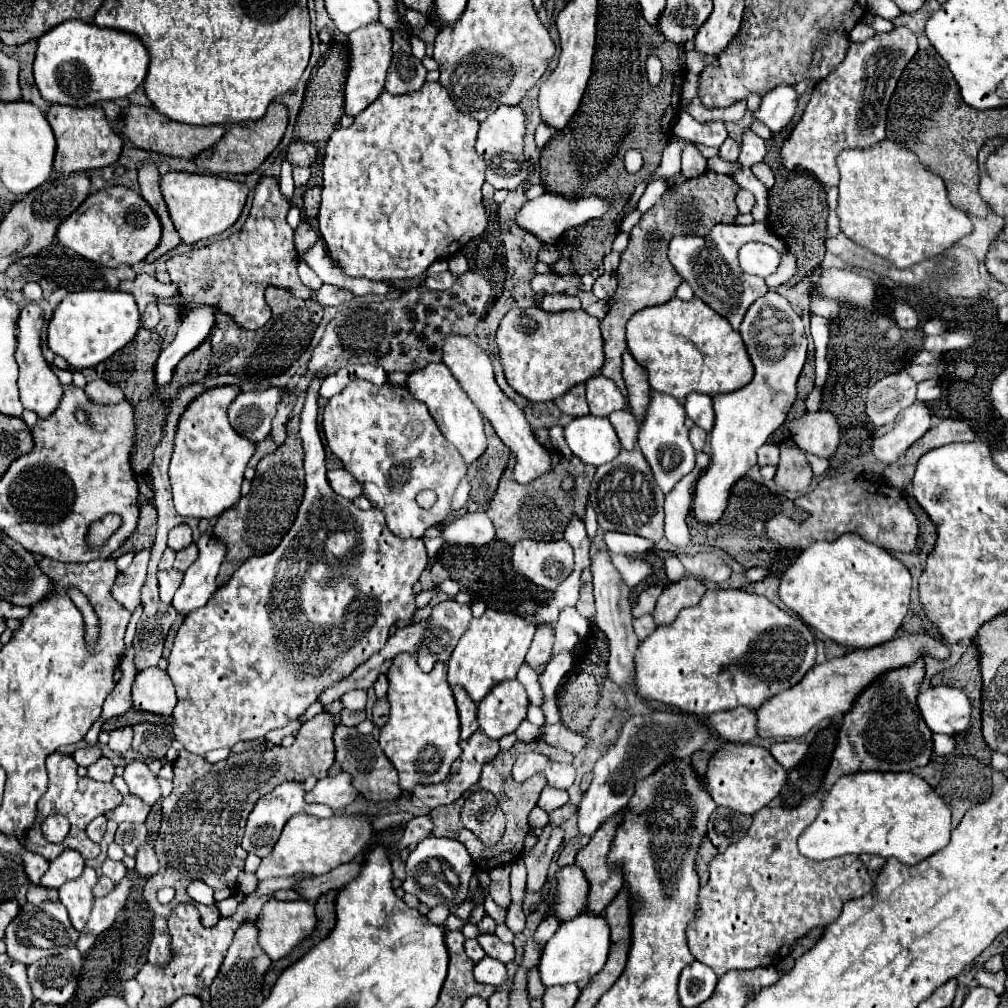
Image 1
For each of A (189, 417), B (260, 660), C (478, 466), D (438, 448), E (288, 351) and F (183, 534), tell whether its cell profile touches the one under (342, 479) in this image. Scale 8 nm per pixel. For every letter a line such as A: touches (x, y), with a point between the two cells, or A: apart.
A: apart
B: touches (334, 490)
C: apart
D: touches (354, 478)
E: apart
F: apart

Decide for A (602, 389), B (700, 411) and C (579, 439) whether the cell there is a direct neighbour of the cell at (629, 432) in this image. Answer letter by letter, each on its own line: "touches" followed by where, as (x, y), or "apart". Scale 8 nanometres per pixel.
A: touches (615, 411)
B: apart
C: touches (615, 432)

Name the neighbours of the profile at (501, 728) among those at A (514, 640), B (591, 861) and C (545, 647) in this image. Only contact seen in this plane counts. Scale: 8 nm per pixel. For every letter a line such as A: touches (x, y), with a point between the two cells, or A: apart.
A: touches (494, 686)
B: apart
C: apart

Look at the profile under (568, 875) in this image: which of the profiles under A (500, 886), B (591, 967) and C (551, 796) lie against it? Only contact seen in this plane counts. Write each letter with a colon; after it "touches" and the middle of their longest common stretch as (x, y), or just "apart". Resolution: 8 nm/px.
A: apart
B: touches (573, 917)
C: apart

